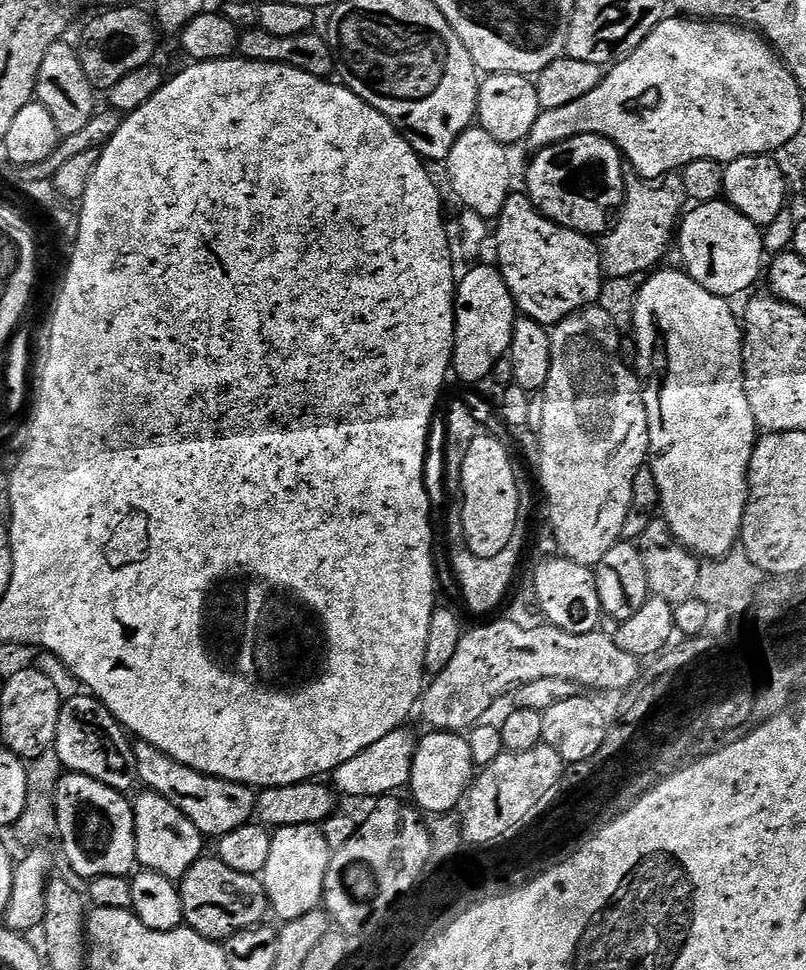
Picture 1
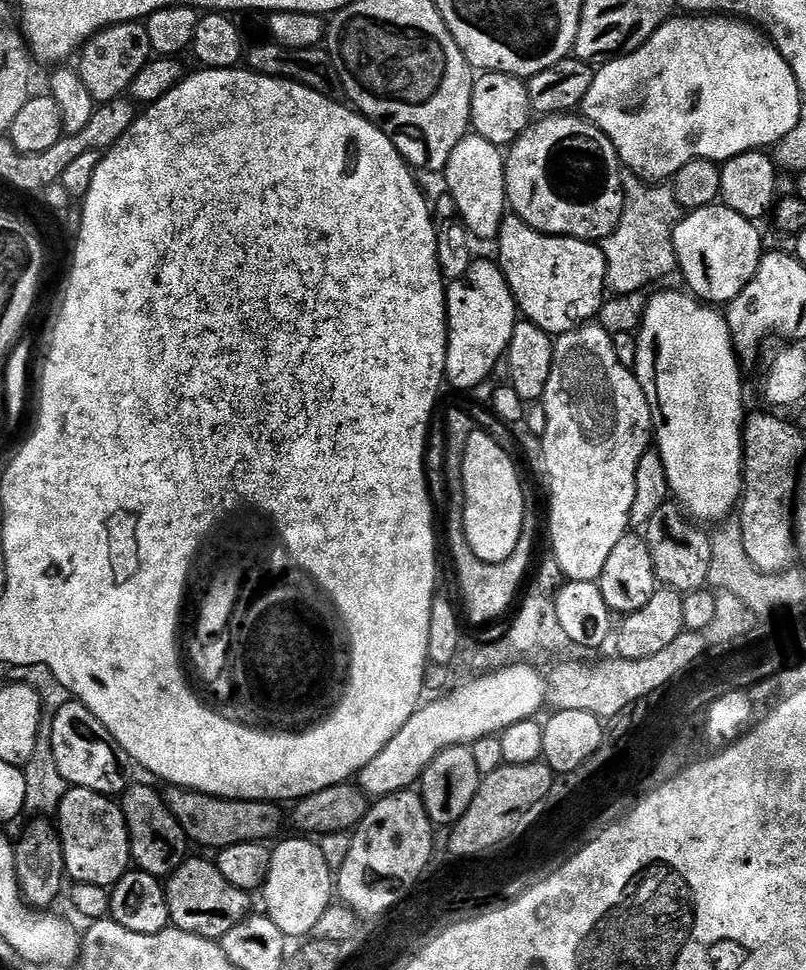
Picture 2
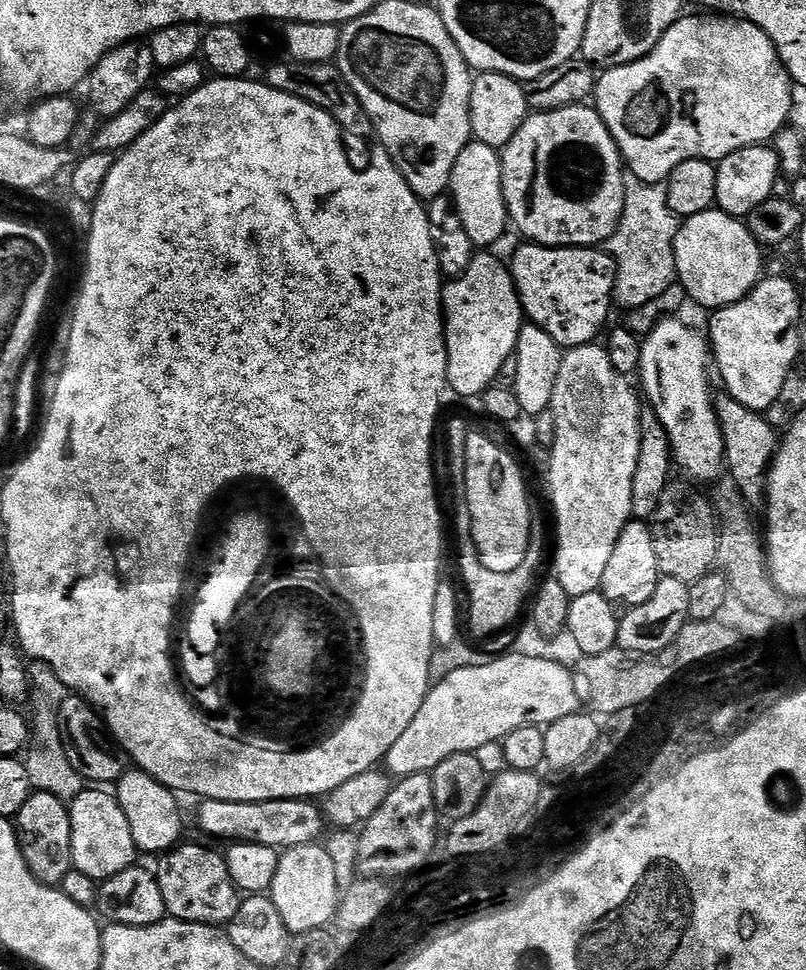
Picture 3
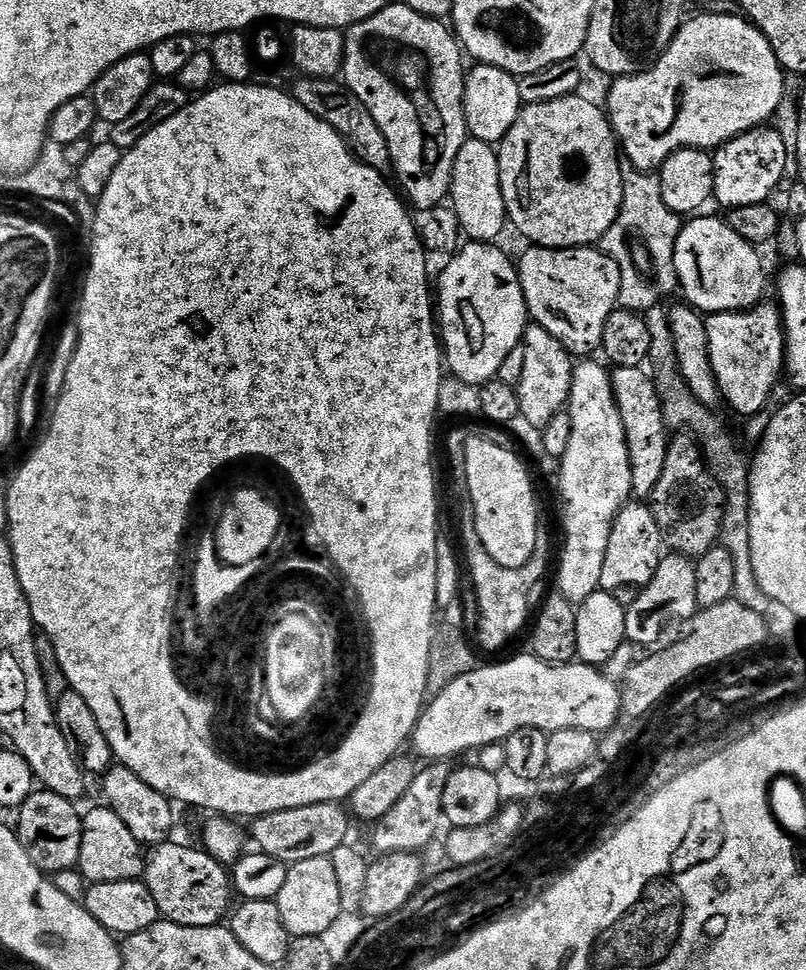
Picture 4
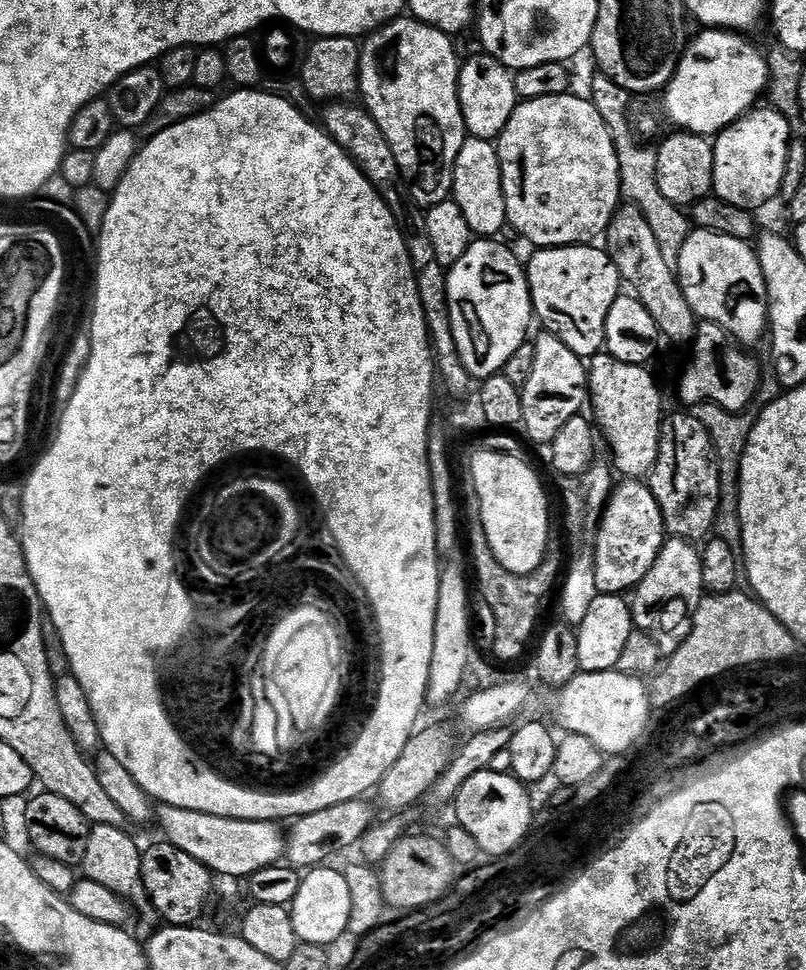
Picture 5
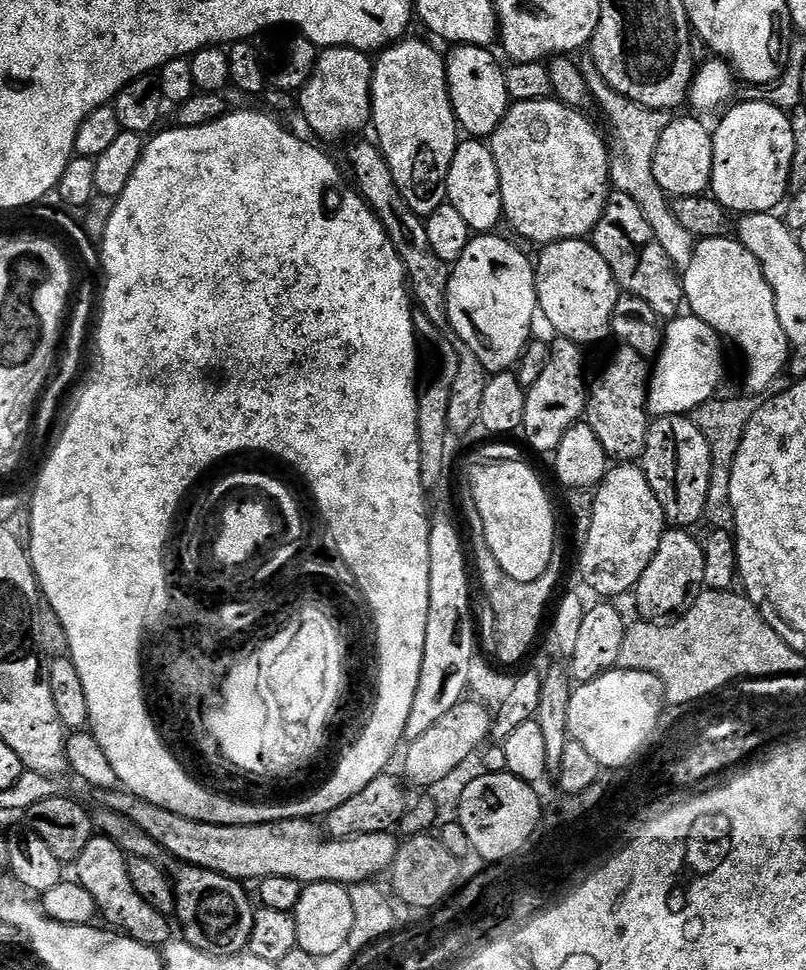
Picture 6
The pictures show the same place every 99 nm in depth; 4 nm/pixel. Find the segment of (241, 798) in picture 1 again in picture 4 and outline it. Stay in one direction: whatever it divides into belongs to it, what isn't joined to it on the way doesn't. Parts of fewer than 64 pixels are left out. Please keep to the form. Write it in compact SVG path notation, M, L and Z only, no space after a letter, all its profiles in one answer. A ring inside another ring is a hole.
M339 803L315 804L314 806L298 806L298 810L278 810L278 814L257 816L251 821L250 840L259 851L267 856L278 858L289 866L298 862L306 862L310 858L332 857L334 850L349 839L348 820L350 816L344 812Z

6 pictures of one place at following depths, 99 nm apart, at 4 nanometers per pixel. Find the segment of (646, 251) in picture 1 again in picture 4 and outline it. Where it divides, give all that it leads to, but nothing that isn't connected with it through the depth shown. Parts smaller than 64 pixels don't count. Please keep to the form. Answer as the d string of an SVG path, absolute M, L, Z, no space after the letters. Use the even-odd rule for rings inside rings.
M624 158L620 161L622 170L622 206L616 219L616 228L619 231L633 232L640 236L639 243L648 252L652 259L651 271L656 274L656 288L650 281L646 280L640 269L636 267L631 251L620 240L616 240L610 247L610 254L618 262L620 267L620 289L618 290L619 307L647 314L651 308L657 307L661 303L660 292L676 292L678 281L674 270L674 246L678 242L678 234L682 227L682 216L670 210L666 206L665 199L662 198L662 186L659 175L651 172L643 172Z

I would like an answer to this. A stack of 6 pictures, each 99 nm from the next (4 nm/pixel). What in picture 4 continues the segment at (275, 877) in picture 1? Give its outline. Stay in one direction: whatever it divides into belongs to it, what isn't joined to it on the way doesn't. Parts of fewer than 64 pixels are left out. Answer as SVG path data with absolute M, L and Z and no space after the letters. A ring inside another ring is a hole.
M323 856L291 865L286 878L286 886L282 886L275 902L282 914L282 922L286 922L289 936L293 938L322 936L323 932L330 929L335 920L342 915L342 909L345 907L338 894L338 877L334 874L331 859Z

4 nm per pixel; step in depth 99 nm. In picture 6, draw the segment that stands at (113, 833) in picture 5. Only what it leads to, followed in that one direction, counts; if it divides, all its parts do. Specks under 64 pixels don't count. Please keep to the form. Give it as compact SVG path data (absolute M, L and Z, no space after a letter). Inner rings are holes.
M99 834L93 835L91 842L82 850L74 868L78 875L78 882L96 900L96 907L101 913L116 912L115 927L121 933L133 936L138 942L153 946L163 946L173 939L174 932L168 925L169 917L163 912L154 910L150 902L143 900L134 890L128 873L128 861L124 849L119 848L110 838Z

